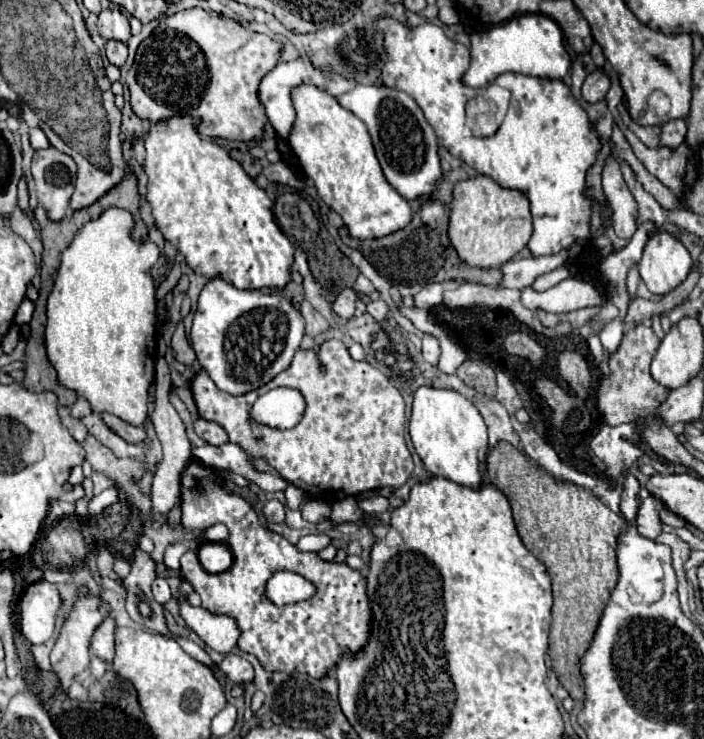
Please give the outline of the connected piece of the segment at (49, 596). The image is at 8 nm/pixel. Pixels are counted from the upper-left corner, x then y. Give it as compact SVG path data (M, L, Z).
M41 579L31 583L21 597L21 635L31 645L43 645L55 629L61 595L55 585Z

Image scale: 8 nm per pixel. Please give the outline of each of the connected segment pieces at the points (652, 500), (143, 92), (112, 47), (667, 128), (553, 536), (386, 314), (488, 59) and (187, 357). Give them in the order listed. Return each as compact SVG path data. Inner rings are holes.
M647 497L639 511L637 511L637 531L639 535L647 539L657 539L661 533L661 521L659 521L659 511L663 509L663 503L657 497Z
M187 9L177 15L165 17L159 27L147 37L135 55L135 63L127 73L133 111L151 123L173 117L193 115L201 119L199 131L203 137L221 137L231 141L251 141L261 137L263 123L267 121L263 105L257 97L261 77L277 65L279 43L261 33L251 33L237 23L217 17L203 9Z
M107 41L107 59L115 67L123 67L127 61L127 45L121 41Z
M683 119L667 121L661 127L661 143L673 149L673 147L677 147L685 139L685 133L687 133L687 123Z
M497 443L497 447L487 457L487 479L505 493L511 503L513 519L519 531L523 545L547 567L547 573L553 581L553 621L549 635L549 657L553 661L553 669L559 677L559 683L569 691L573 701L585 699L583 677L581 677L581 657L591 647L595 631L599 627L599 619L603 615L605 605L609 603L611 591L619 581L617 569L617 539L627 531L627 521L613 513L597 495L591 491L577 487L573 483L557 483L545 469L529 461L523 453L519 453L511 443Z
M383 299L367 303L367 313L371 313L377 321L385 321L385 319L391 317L391 309L387 307L387 303Z
M519 15L485 33L469 33L469 35L471 35L471 67L461 77L461 81L469 87L487 87L497 79L497 75L507 71L539 79L547 77L563 79L571 65L569 53L565 51L562 30L547 15ZM503 25L513 25L513 27L503 27Z
M183 323L177 325L175 333L173 333L173 341L171 341L171 349L177 357L177 361L185 363L185 365L191 365L195 361L195 351L193 347L189 345L187 341L187 335L185 335L185 329L183 329Z

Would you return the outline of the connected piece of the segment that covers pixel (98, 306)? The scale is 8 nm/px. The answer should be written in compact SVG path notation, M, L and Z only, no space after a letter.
M107 209L95 221L81 227L73 243L63 251L61 267L47 301L45 351L57 371L57 381L77 391L89 403L93 413L109 411L127 423L143 425L147 419L149 387L155 381L157 353L157 289L151 267L155 265L155 243L137 243L131 239L133 217L123 209Z

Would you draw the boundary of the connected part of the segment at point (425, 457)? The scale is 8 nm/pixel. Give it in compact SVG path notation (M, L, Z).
M419 387L413 395L413 411L409 421L411 441L417 455L433 475L447 477L459 485L477 487L485 473L487 427L477 407L459 391L443 387Z

